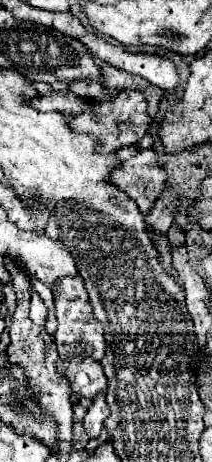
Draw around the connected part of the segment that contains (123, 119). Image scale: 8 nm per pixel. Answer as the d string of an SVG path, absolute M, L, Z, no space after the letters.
M123 90L115 100L105 102L105 104L91 102L91 106L81 116L75 116L75 118L67 116L67 120L69 120L73 130L97 134L97 138L101 142L101 152L115 152L123 146L137 144L153 124L153 118L147 112L147 100L137 90Z

